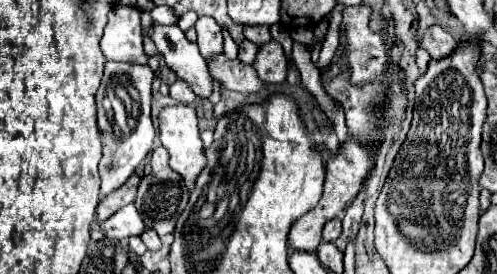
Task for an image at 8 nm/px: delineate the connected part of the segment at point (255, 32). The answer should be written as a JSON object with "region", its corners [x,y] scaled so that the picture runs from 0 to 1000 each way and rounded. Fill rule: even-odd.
{"region":[[[497,95],[497,102],[493,102],[493,146],[509,153],[509,161],[537,153],[541,139],[545,139],[541,95]]]}

